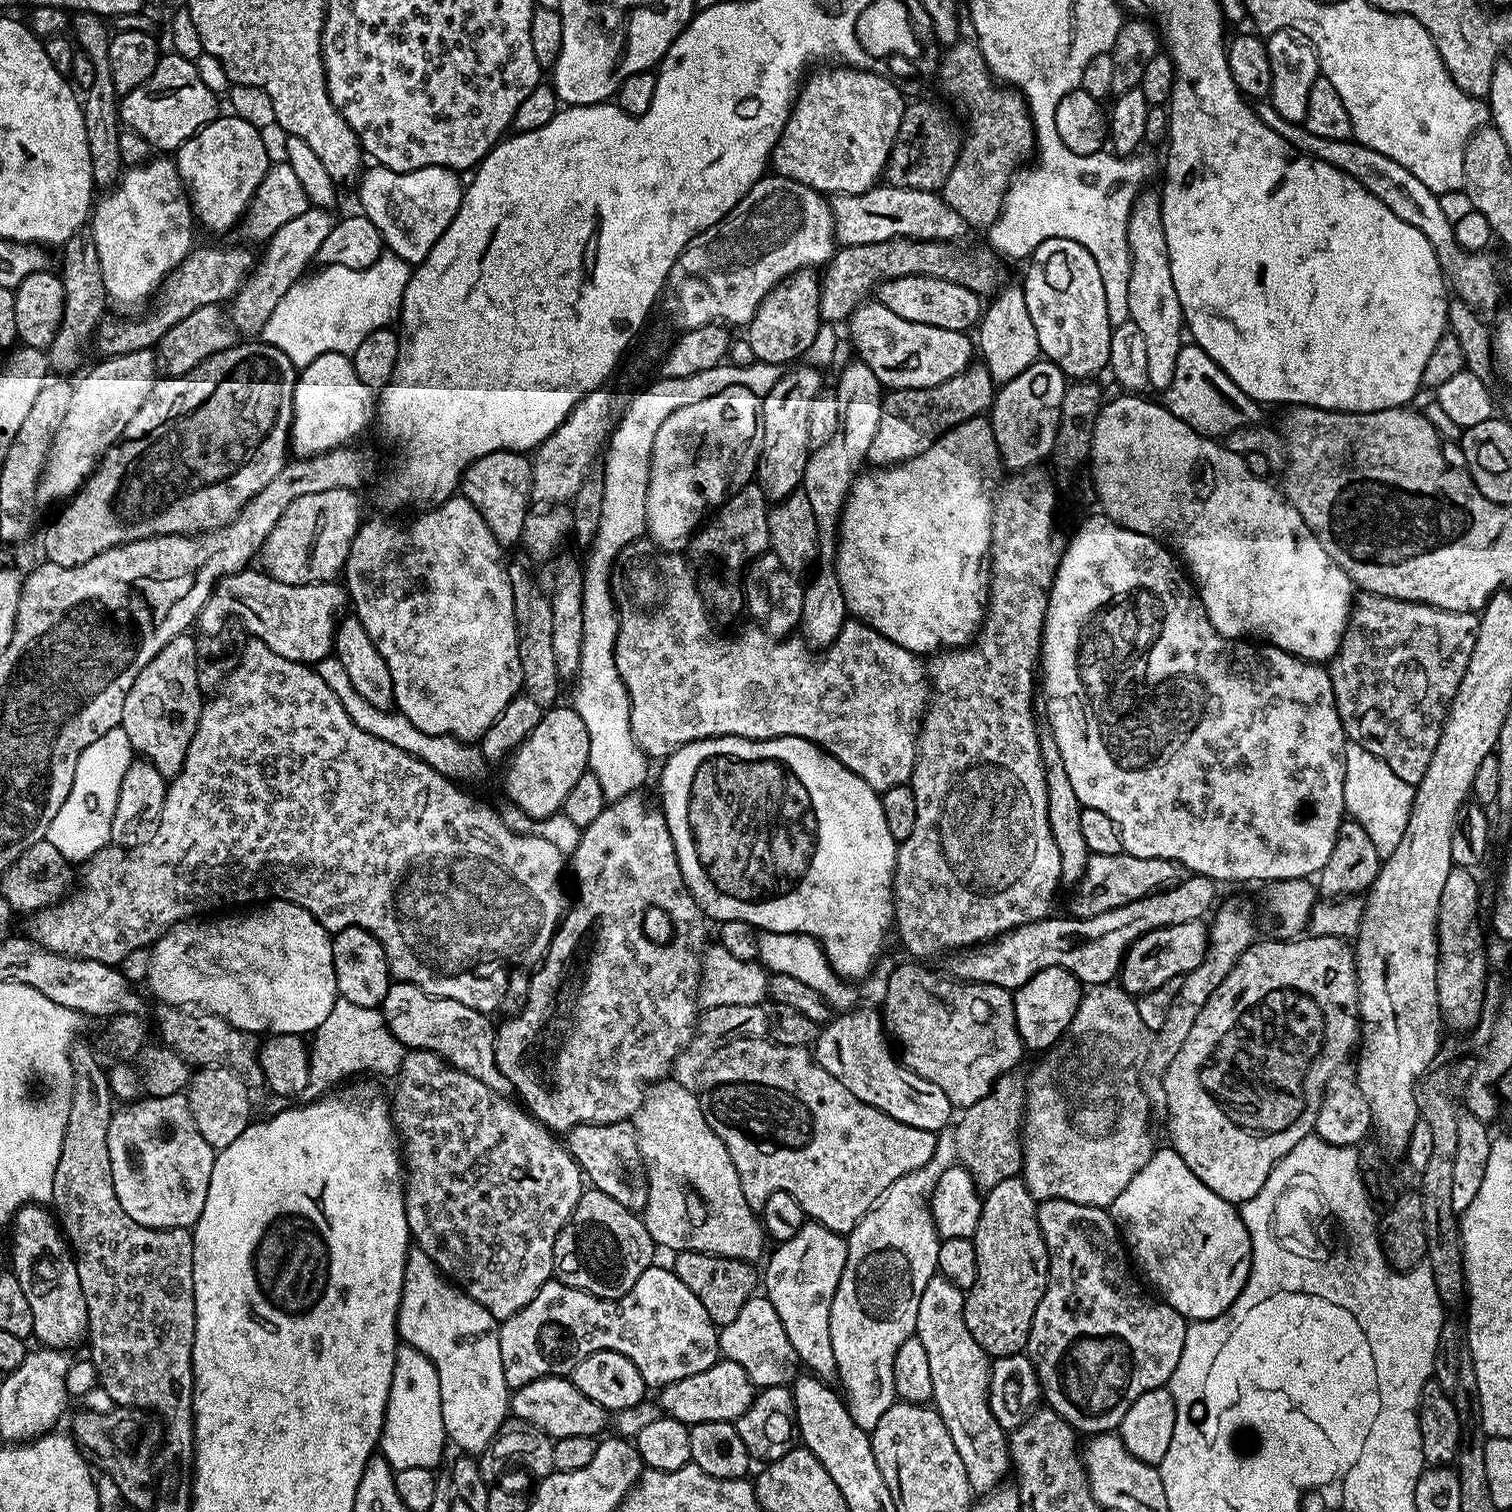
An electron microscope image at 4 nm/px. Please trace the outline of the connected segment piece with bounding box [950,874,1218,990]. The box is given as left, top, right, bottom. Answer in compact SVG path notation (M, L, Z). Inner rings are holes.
M1192 874L1172 888L1152 892L1146 898L1138 898L1126 906L1118 906L1118 910L1106 910L1106 914L1085 916L1083 918L1067 918L1068 920L1059 920L1056 914L1052 914L1045 919L1035 920L1029 924L1012 928L1008 932L1003 932L1002 935L991 942L963 949L962 954L951 957L953 960L950 972L955 979L963 980L969 984L997 984L1009 990L1021 988L1026 982L1030 982L1030 978L1034 978L1034 974L1038 974L1047 968L1070 970L1084 986L1111 984L1121 975L1121 965L1124 962L1124 957L1136 940L1156 928L1172 927L1178 923L1188 923L1196 920L1203 921L1213 911L1214 905L1217 903L1216 888L1218 888L1217 881Z

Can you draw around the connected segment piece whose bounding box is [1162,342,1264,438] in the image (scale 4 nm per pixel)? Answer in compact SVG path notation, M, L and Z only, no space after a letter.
M1195 343L1181 345L1175 358L1174 378L1162 394L1162 402L1176 418L1195 432L1209 438L1222 438L1236 429L1259 425L1263 407L1241 392L1229 376Z

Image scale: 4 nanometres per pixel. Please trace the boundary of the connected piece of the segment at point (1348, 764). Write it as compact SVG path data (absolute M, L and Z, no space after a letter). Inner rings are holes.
M1351 742L1345 743L1344 806L1347 815L1356 820L1362 830L1366 830L1370 842L1374 842L1374 850L1378 850L1381 858L1394 854L1398 842L1402 842L1415 793L1413 785L1402 782L1402 778L1398 778L1398 774L1394 774L1386 762L1370 754L1370 750Z

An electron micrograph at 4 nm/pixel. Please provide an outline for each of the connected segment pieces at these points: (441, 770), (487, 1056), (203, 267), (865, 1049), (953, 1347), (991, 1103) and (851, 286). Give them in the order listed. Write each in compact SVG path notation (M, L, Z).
M327 658L315 665L316 673L338 694L338 702L350 714L350 722L358 726L358 730L366 730L366 734L374 734L382 738L382 742L390 742L390 746L398 746L398 750L404 750L406 754L416 756L422 762L426 762L438 774L447 776L449 780L465 782L464 780L478 780L490 766L489 761L484 759L479 747L475 743L465 742L453 736L439 736L438 734L426 734L410 722L410 718L400 715L396 710L378 710L378 706L370 706L358 690L354 690L354 682L350 682L349 675L346 674L346 666L335 658Z
M403 982L390 985L382 1005L382 1013L394 1038L408 1050L416 1048L417 1053L435 1052L437 1056L444 1057L449 1064L470 1073L495 1092L508 1094L513 1091L514 1081L507 1071L500 1069L500 1060L496 1057L498 1044L494 1037L498 1032L497 1025L492 1025L485 1013L457 1000L431 996L418 985Z
M193 247L188 257L165 278L145 316L132 321L111 320L111 318L100 321L94 333L94 348L96 344L97 350L101 352L99 355L104 358L155 349L166 334L166 330L178 326L178 322L182 322L182 318L187 318L189 314L194 314L194 310L211 304L220 306L231 301L244 279L252 273L253 263L254 252L252 256L248 248Z
M859 1008L845 1011L821 1027L820 1037L816 1039L814 1045L816 1059L829 1070L837 1068L840 1079L859 1100L866 1102L867 1105L874 1106L875 1109L882 1110L883 1113L888 1114L895 1121L902 1122L903 1125L912 1126L914 1129L926 1130L927 1132L938 1134L945 1131L954 1116L954 1105L949 1100L949 1096L936 1083L922 1080L915 1069L906 1068L904 1070L903 1064L898 1059L893 1058L890 1054L882 1054L886 1024L882 1019L881 1013L877 1009L875 1012L872 1008Z
M935 1274L922 1291L918 1305L915 1336L926 1350L930 1362L931 1403L936 1413L946 1422L950 1438L962 1458L966 1478L973 1493L983 1494L1005 1483L1010 1472L1008 1454L1009 1433L994 1418L988 1401L990 1379L990 1357L982 1346L966 1330L964 1321L964 1298L958 1286L954 1286L942 1275Z
M1020 1074L1001 1076L986 1098L978 1098L974 1106L963 1109L954 1124L959 1167L972 1175L977 1188L987 1190L1006 1182L1006 1178L1020 1176L1024 1166L1022 1129L1024 1110L1028 1103L1029 1085Z
M887 240L873 244L850 244L841 247L826 264L820 276L819 314L825 322L845 321L873 286L887 280L929 276L961 285L981 298L991 297L999 287L1000 264L987 246L976 248L967 256L956 252L957 245L942 240Z

